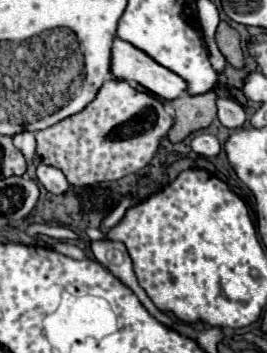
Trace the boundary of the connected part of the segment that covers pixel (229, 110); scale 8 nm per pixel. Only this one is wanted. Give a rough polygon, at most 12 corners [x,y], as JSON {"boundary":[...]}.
{"boundary":[[218,98],[218,120],[226,128],[241,127],[244,108],[232,98]]}

